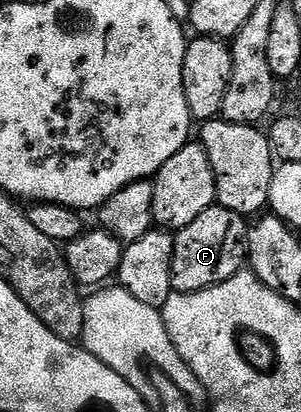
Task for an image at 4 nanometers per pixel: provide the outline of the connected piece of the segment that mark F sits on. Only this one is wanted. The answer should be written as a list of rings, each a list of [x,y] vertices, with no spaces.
[[[216,203],[203,211],[199,219],[176,230],[173,239],[175,255],[171,259],[171,287],[174,293],[203,291],[242,272],[247,265],[248,239],[249,225],[246,218],[240,217],[235,211],[222,209]]]

